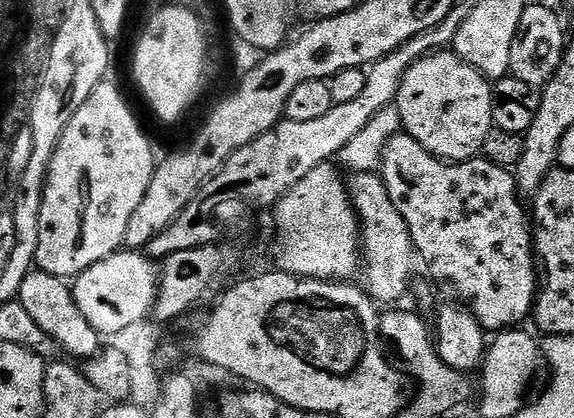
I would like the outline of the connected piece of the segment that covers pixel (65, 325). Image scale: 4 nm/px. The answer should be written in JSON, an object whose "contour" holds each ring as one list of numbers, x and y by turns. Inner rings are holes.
{"contour":[[38,267,33,268,32,273,26,275,22,283,22,291,18,299,22,307,26,307,27,313,34,318,34,323,38,323,38,327,42,327,42,331,46,331,46,335,50,335,50,339,55,341,63,352,65,349,69,353,67,354,69,358,91,359,101,352,101,334,96,333,94,327,86,323,86,315,78,311,78,303,74,303,72,286,65,278,44,273]]}

